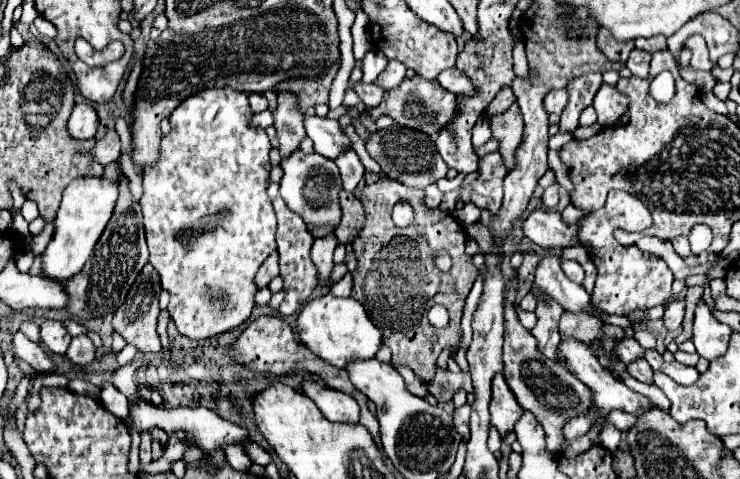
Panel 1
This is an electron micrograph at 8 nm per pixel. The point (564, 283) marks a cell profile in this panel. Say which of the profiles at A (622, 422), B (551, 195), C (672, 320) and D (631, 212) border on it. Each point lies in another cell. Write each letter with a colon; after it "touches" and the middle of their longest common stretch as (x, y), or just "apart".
A: apart
B: apart
C: apart
D: touches (591, 301)

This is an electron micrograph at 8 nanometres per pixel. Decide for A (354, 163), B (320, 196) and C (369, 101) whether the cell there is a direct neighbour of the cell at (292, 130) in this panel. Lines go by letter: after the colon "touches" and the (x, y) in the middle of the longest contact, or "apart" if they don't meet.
A: apart
B: touches (291, 153)
C: apart

